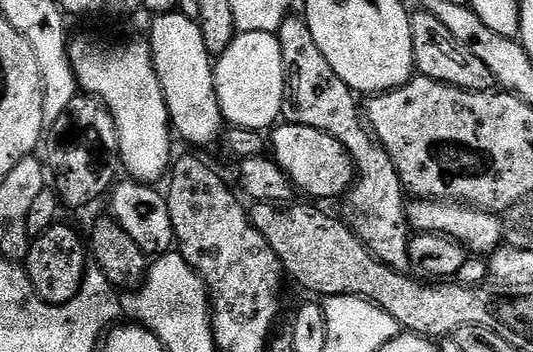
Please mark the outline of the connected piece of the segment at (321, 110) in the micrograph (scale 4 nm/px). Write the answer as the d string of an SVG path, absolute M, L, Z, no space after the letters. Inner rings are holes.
M286 16L276 34L280 43L280 55L284 55L286 76L282 117L292 125L316 127L316 131L332 135L332 139L346 148L346 154L354 160L356 174L356 184L348 194L351 217L348 224L375 259L392 267L392 271L409 274L411 267L408 247L412 230L406 220L408 201L404 196L400 175L390 156L382 150L364 124L360 101L354 90L346 86L336 71L332 71L332 63L324 59L324 51L316 47L316 39L312 39L312 31L305 16L294 16Z

